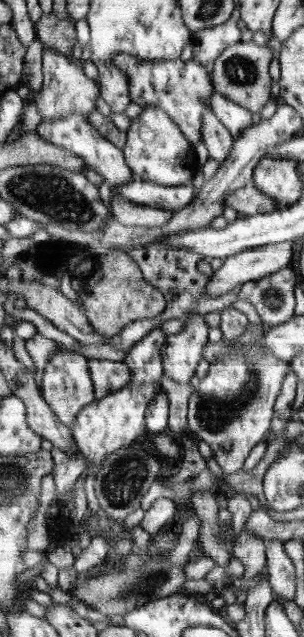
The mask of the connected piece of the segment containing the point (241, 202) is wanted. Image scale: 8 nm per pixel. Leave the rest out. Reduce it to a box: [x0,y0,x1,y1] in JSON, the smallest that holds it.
[223,183,275,217]

